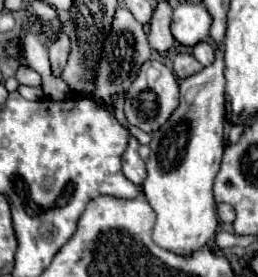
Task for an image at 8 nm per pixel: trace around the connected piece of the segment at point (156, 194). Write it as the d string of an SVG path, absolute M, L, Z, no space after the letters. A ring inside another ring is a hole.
M215 52L215 62L201 72L179 82L181 102L171 118L151 134L151 154L145 162L147 178L143 192L157 214L153 240L157 246L179 256L191 256L205 248L217 230L213 200L213 180L223 158L225 120L225 78L223 52Z

